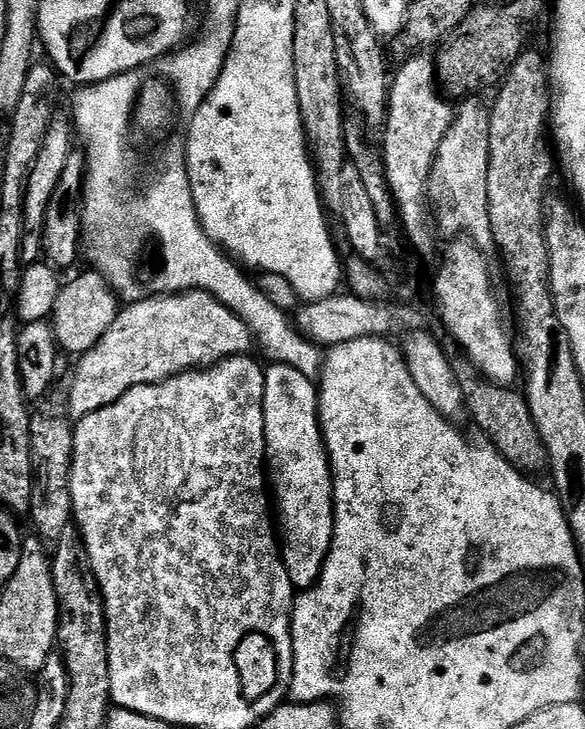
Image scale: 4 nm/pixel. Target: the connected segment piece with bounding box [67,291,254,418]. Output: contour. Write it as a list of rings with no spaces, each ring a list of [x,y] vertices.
[[[201,291],[175,292],[172,295],[152,294],[146,300],[137,300],[121,307],[110,330],[102,334],[100,341],[79,357],[72,372],[72,385],[68,388],[67,411],[73,417],[89,416],[122,398],[134,386],[157,384],[177,376],[179,372],[190,372],[206,368],[228,356],[242,356],[254,348],[254,335],[246,322],[232,312],[212,294]]]

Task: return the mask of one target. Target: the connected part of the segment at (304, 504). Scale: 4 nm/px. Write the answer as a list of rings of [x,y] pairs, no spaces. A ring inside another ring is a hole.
[[[269,363],[264,374],[264,451],[271,472],[270,488],[274,493],[274,512],[278,517],[282,559],[290,574],[293,589],[307,590],[319,580],[328,553],[332,551],[336,519],[332,513],[332,467],[325,452],[324,435],[320,430],[318,388],[306,374],[299,373],[291,365]]]

